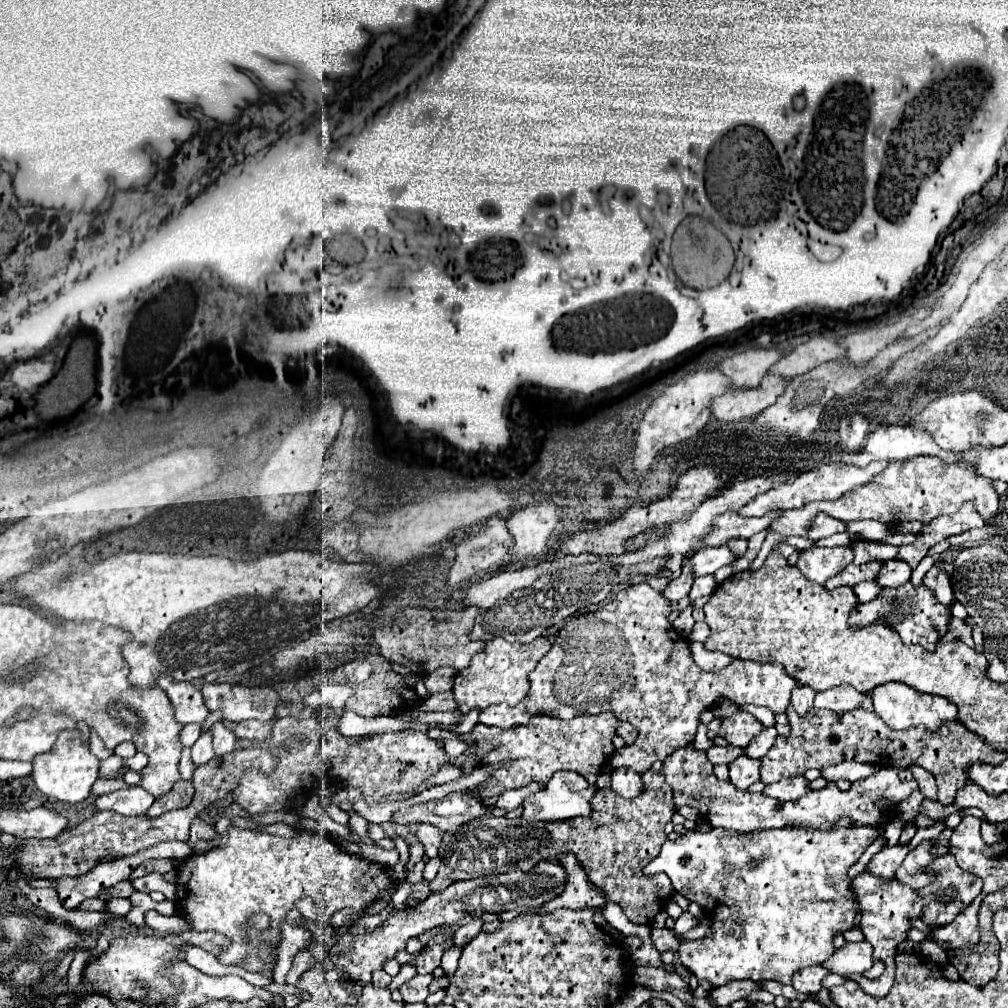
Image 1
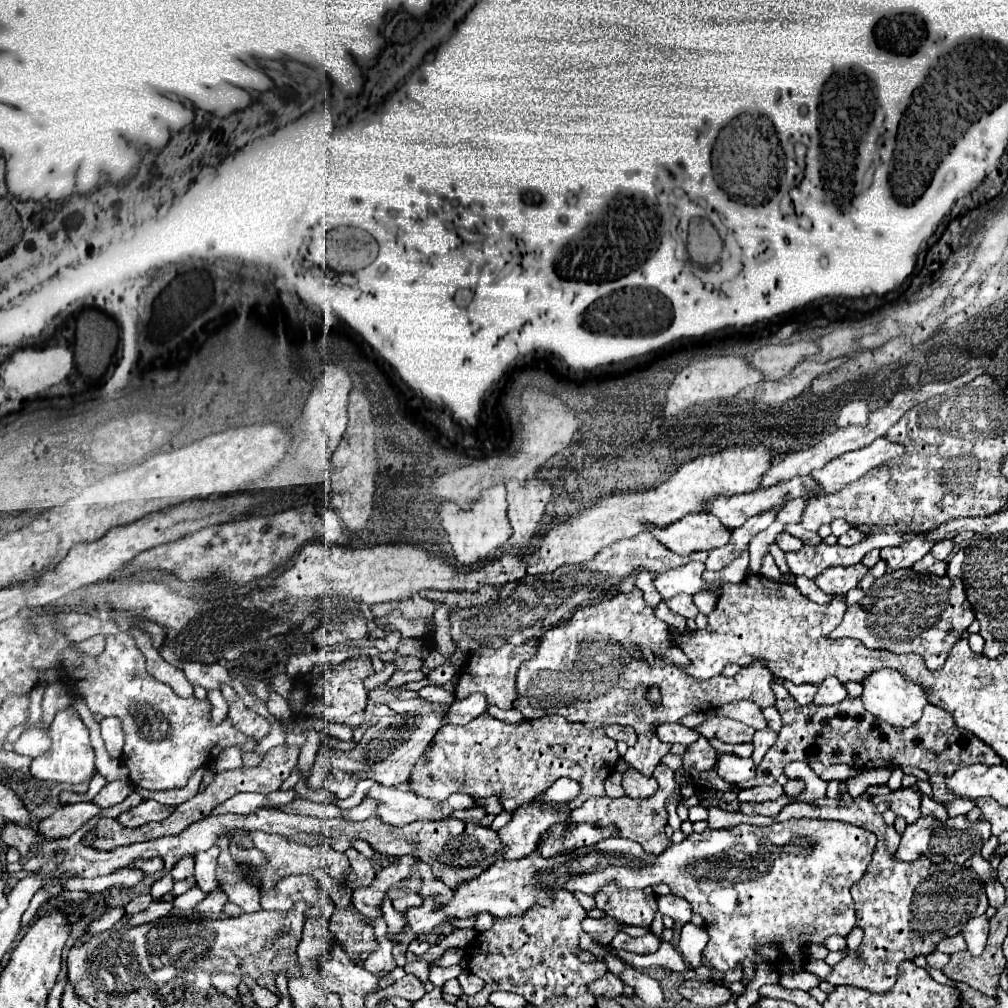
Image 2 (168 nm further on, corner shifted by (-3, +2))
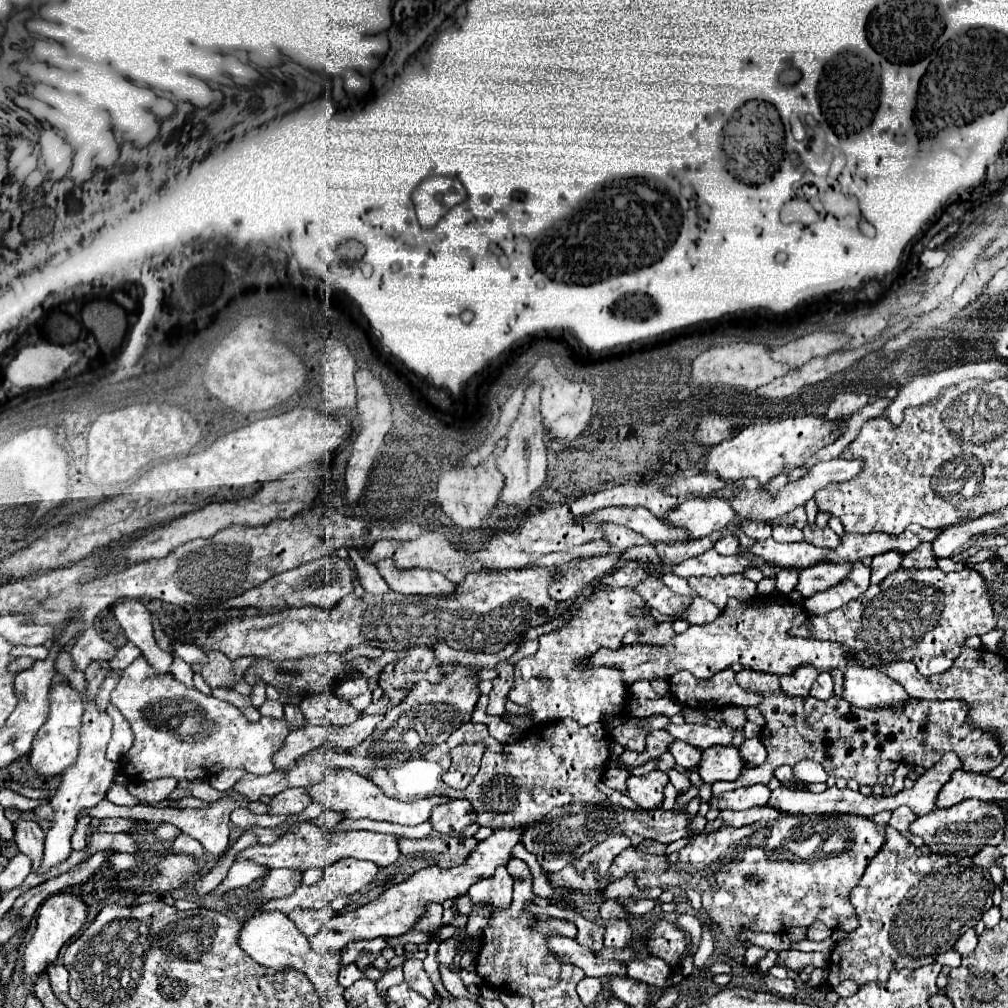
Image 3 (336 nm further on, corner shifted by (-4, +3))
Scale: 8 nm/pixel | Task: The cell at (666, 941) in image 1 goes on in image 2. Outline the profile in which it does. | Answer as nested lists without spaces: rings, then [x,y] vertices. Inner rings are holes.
[[[648,932],[640,938],[630,938],[630,936],[624,938],[620,948],[628,950],[628,952],[636,952],[636,954],[650,954],[650,952],[656,952],[660,948],[660,940],[652,932]]]

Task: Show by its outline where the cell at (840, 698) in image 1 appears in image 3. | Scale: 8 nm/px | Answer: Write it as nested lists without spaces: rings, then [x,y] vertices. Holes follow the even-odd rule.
[[[821,671],[821,673],[819,673],[819,679],[817,679],[817,681],[813,683],[813,687],[811,687],[811,695],[817,697],[817,699],[823,699],[823,701],[827,701],[829,697],[835,695],[831,673],[827,673],[827,671]]]

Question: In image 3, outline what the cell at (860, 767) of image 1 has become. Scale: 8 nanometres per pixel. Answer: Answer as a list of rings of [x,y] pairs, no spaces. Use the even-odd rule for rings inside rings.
[[[809,759],[799,761],[799,763],[793,767],[793,771],[795,771],[795,777],[797,777],[797,779],[803,779],[803,781],[807,781],[807,783],[827,781],[827,773],[825,773],[825,769],[821,767],[821,763],[817,763],[817,761],[809,761]]]

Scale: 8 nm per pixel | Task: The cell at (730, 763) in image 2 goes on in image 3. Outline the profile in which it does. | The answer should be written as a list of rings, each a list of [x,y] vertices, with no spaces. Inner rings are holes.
[[[711,747],[703,751],[699,763],[699,775],[705,783],[713,785],[715,781],[735,781],[741,777],[745,761],[741,759],[737,747]]]

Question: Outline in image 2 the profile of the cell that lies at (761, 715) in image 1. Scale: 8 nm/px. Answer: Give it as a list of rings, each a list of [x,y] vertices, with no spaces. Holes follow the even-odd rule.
[[[734,702],[734,704],[726,704],[722,708],[716,708],[714,714],[716,716],[724,716],[724,718],[732,718],[732,720],[738,720],[738,722],[744,722],[746,726],[752,726],[754,730],[766,728],[762,710],[754,702]]]

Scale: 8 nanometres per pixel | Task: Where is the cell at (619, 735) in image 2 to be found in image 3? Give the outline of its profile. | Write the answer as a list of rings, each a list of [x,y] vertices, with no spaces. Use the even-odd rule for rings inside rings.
[[[651,715],[651,717],[645,717],[645,719],[627,717],[627,719],[623,719],[621,725],[611,729],[611,737],[621,747],[625,747],[629,751],[643,753],[645,747],[647,747],[647,743],[643,739],[653,729],[663,729],[667,725],[669,725],[669,717],[665,717],[665,715]]]

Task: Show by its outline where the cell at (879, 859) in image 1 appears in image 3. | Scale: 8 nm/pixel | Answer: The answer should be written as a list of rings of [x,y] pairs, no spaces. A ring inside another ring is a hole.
[[[963,801],[959,805],[953,805],[949,809],[933,809],[931,813],[917,817],[909,833],[917,835],[925,841],[925,845],[937,853],[951,853],[959,857],[973,857],[977,851],[981,851],[985,845],[999,845],[1003,839],[1003,823],[1005,823],[1005,811],[995,807],[993,803],[979,803],[975,801]]]

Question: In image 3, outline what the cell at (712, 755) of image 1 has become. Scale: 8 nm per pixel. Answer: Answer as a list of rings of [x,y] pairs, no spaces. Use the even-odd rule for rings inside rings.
[[[673,741],[669,745],[669,753],[675,757],[677,765],[685,767],[685,769],[697,769],[699,763],[701,763],[701,755],[703,751],[689,745],[689,743],[683,743],[683,741]]]

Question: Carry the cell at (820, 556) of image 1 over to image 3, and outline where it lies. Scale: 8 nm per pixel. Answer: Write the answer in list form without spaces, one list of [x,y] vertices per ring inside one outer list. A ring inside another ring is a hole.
[[[773,537],[765,541],[757,541],[753,547],[749,547],[749,551],[767,559],[769,563],[781,563],[783,567],[799,567],[799,569],[813,567],[831,553],[829,547],[815,547],[805,541],[777,543]]]

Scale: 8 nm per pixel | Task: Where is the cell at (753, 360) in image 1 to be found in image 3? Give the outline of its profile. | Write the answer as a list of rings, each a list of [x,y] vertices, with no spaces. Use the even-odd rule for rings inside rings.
[[[809,333],[805,337],[799,337],[795,341],[789,341],[787,345],[771,349],[771,357],[775,361],[787,363],[791,369],[803,367],[813,357],[825,357],[833,351],[843,349],[847,343],[847,337],[843,333]]]

